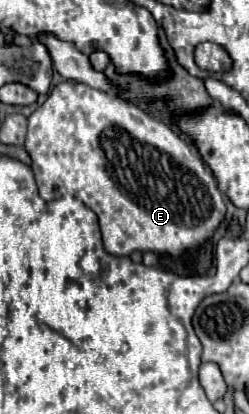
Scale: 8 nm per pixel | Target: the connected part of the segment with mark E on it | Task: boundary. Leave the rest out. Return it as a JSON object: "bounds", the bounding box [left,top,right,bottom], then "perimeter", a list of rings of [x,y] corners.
{"bounds":[25,82,225,256],"perimeter":[[[61,82],[59,86],[53,88],[53,92],[49,94],[49,98],[45,100],[45,104],[41,104],[29,118],[29,130],[27,130],[27,138],[25,138],[25,148],[31,154],[31,168],[35,172],[35,182],[39,188],[39,196],[47,200],[47,194],[71,194],[75,198],[79,198],[87,208],[91,208],[97,216],[99,216],[99,224],[101,224],[101,232],[103,232],[103,244],[105,250],[113,256],[129,256],[131,252],[139,250],[139,252],[159,252],[159,254],[171,254],[171,256],[181,256],[187,250],[195,250],[199,248],[205,240],[211,238],[213,230],[223,222],[225,218],[225,200],[223,194],[219,192],[213,174],[205,168],[201,156],[181,138],[177,136],[167,124],[163,124],[161,120],[149,116],[147,112],[139,110],[135,104],[125,102],[121,98],[117,98],[115,94],[109,92],[101,92],[95,88],[89,88],[87,84],[75,84],[75,82]]]}

